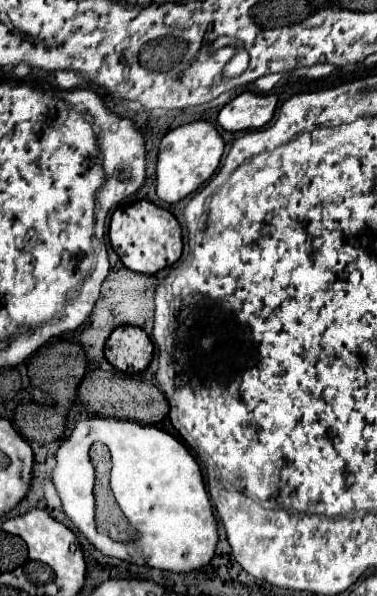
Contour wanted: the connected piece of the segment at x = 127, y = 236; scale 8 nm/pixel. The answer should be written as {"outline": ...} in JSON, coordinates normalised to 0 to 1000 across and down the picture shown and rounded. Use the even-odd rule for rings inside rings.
{"outline":[[[366,337],[366,341],[350,341],[350,344],[313,347],[297,361],[286,394],[292,394],[297,418],[313,424],[318,438],[361,458],[408,461],[424,451],[467,441],[483,428],[477,374],[467,371],[467,364],[451,354],[419,347],[398,337]]]}

